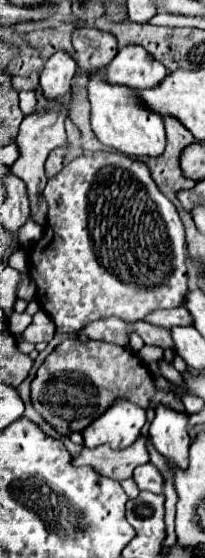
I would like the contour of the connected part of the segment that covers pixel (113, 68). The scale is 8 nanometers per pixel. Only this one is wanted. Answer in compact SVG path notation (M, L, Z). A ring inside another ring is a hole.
M129 44L119 48L117 56L107 66L107 80L125 84L137 90L149 90L161 84L169 76L169 70L153 60L147 50L139 44Z

